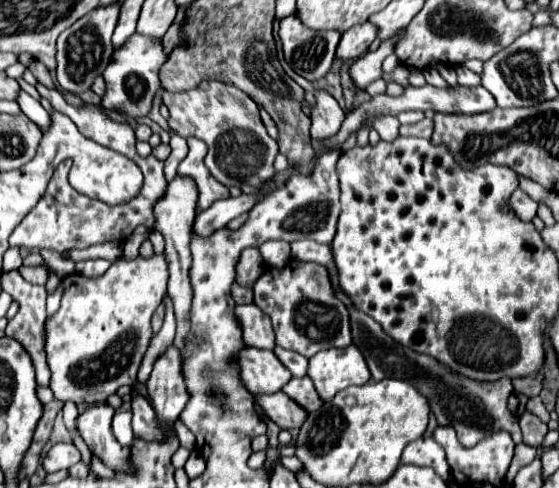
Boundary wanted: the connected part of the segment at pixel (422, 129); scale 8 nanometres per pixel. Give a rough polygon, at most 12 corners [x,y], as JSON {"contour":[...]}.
{"contour":[[426,117],[414,125],[400,125],[402,137],[432,135],[432,119]]}

